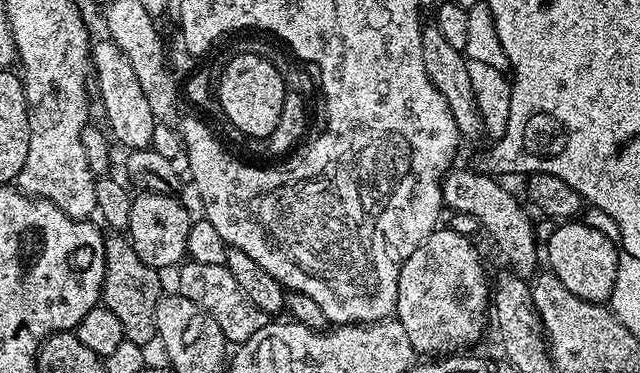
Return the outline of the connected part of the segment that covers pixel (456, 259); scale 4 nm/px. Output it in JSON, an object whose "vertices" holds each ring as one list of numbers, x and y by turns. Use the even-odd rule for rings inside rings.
{"vertices":[[437,227,418,247,414,255,402,263,398,275,398,303,395,320,402,323,402,331,410,338,417,354,456,355,472,345,484,333,484,324,490,321,490,279,484,274,480,253,472,246,472,237,458,235,450,227]]}

